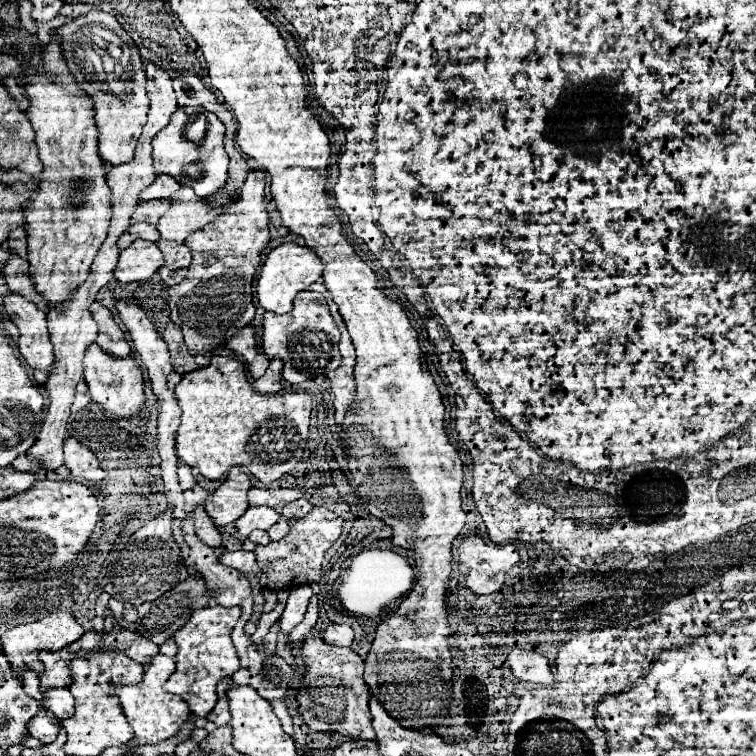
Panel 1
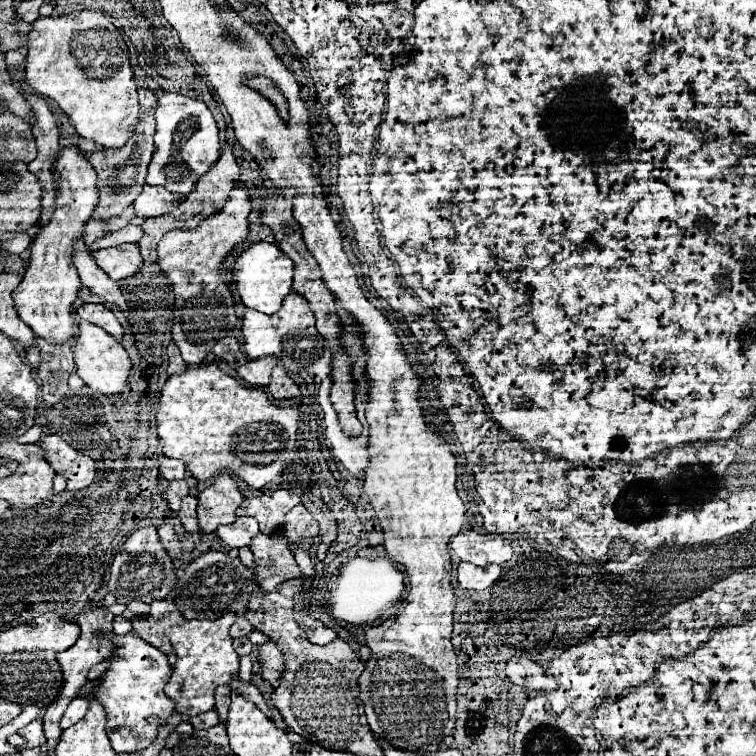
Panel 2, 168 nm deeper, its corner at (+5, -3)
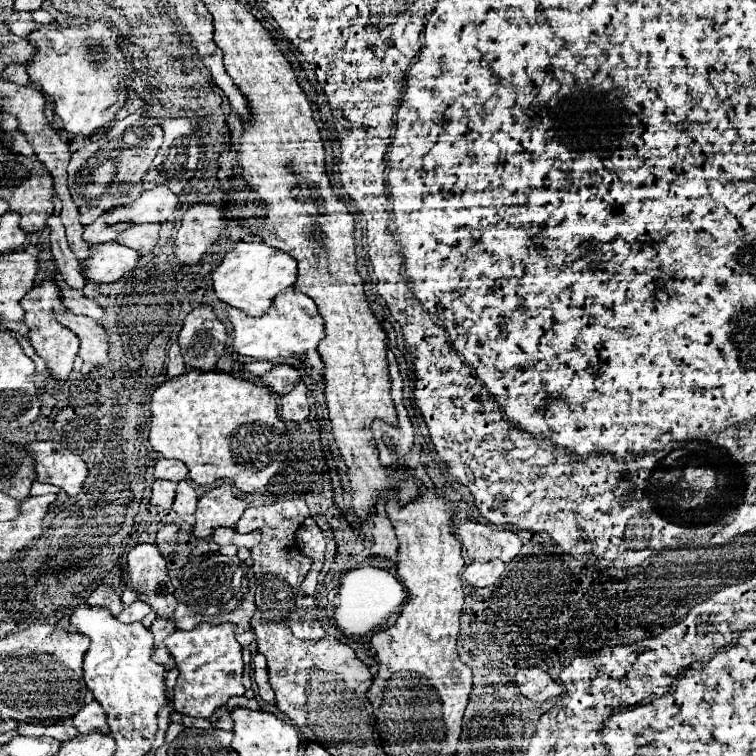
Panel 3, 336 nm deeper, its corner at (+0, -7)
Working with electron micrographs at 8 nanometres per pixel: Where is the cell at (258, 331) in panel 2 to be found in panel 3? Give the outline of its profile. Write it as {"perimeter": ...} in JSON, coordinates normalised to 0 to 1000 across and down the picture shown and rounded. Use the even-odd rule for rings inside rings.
{"perimeter":[[[378,385],[376,390],[368,390],[360,411],[347,419],[328,419],[323,411],[302,406],[302,425],[310,435],[310,464],[344,478],[402,470],[410,462],[421,462],[421,454],[429,448],[429,422],[423,419],[415,398],[394,385]]]}

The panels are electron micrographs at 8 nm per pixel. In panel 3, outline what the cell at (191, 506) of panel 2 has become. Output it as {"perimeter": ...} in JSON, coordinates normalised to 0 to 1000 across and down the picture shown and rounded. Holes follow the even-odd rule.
{"perimeter":[[[238,636],[235,649],[233,649],[233,663],[230,663],[228,673],[238,684],[251,687],[259,679],[259,665],[262,665],[262,652],[257,649],[257,644],[249,636]]]}

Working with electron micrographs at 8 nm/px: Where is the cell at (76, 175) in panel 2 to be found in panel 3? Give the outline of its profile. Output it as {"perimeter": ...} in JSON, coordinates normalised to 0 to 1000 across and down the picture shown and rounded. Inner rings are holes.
{"perimeter":[[[61,366],[53,377],[42,380],[32,390],[32,396],[26,398],[26,403],[29,403],[32,414],[34,414],[32,417],[32,427],[40,435],[40,454],[45,456],[48,467],[63,480],[63,488],[66,488],[69,499],[77,507],[87,504],[90,496],[93,496],[93,491],[95,491],[95,480],[98,480],[98,475],[101,475],[101,470],[106,464],[106,448],[103,448],[101,440],[95,440],[90,433],[79,430],[77,422],[74,422],[74,417],[82,417],[82,414],[90,411],[85,406],[85,401],[82,401],[82,382],[77,380],[74,369],[71,366]]]}

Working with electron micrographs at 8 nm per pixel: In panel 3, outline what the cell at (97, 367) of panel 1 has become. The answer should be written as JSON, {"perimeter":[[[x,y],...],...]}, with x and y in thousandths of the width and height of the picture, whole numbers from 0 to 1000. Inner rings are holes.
{"perimeter":[[[98,414],[79,417],[79,427],[106,446],[106,472],[111,480],[122,480],[127,485],[146,480],[146,446],[132,427]]]}

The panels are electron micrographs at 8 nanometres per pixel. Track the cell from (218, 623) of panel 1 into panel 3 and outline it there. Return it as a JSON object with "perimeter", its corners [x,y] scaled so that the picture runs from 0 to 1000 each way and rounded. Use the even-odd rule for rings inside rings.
{"perimeter":[[[262,824],[251,835],[230,835],[217,853],[233,874],[238,888],[233,909],[230,909],[230,940],[254,948],[278,948],[286,935],[299,933],[299,927],[310,919],[323,919],[320,906],[320,856],[312,848],[310,829],[304,824],[278,827]]]}

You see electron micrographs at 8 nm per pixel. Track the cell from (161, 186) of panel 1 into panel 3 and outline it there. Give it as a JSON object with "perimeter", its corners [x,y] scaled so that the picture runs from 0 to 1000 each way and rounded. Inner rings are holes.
{"perimeter":[[[206,247],[169,271],[156,271],[140,287],[140,295],[217,295],[235,274],[235,261],[222,247]]]}

